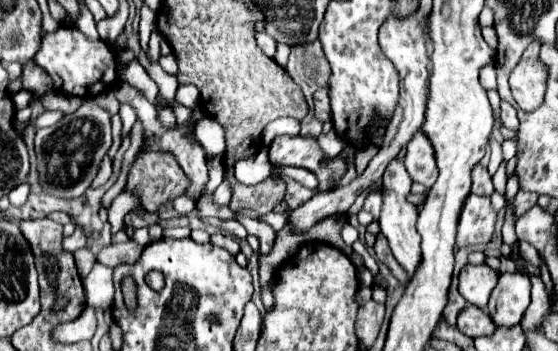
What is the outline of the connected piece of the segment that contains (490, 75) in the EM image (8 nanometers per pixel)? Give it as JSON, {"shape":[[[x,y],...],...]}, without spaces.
{"shape":[[[482,68],[480,70],[480,84],[486,88],[486,90],[494,90],[496,88],[496,74],[494,74],[494,70],[490,68]]]}

